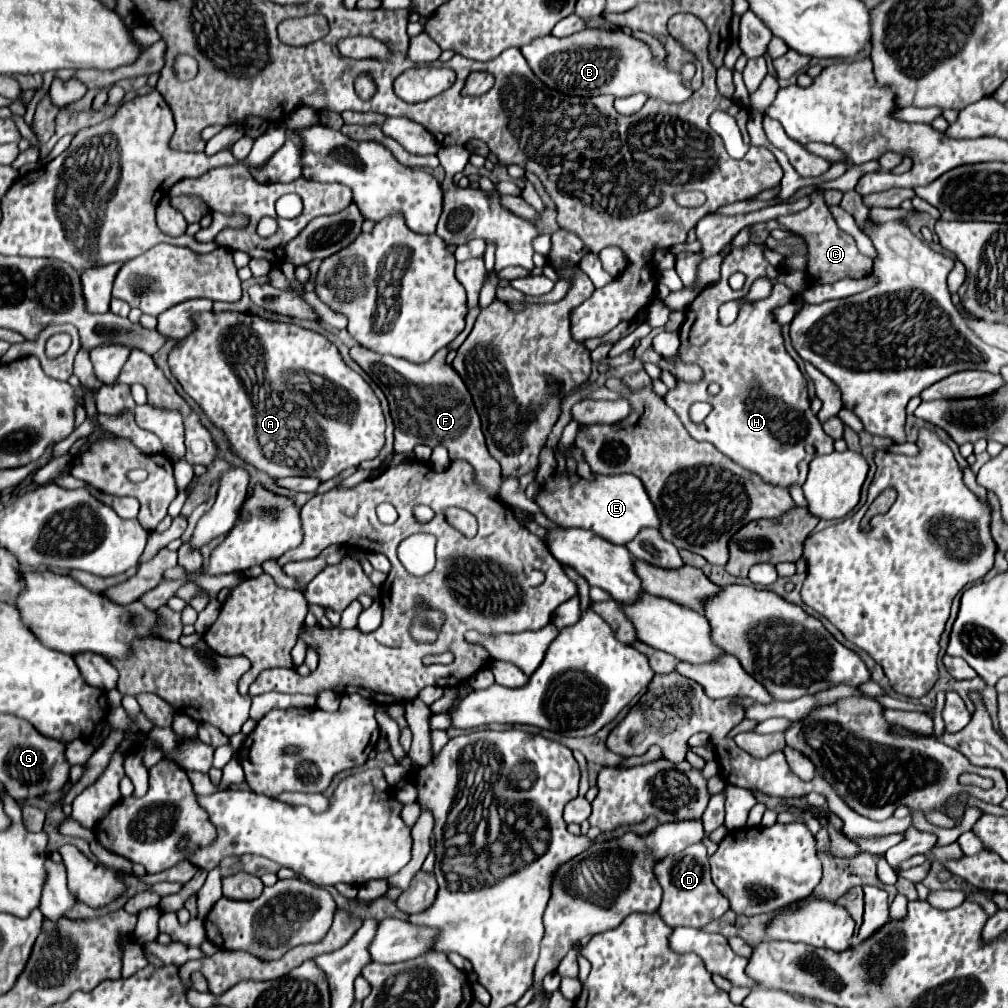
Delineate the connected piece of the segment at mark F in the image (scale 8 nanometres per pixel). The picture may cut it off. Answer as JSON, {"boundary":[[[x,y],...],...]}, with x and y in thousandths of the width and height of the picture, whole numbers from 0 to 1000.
{"boundary":[[[359,343],[347,345],[349,357],[375,381],[375,385],[383,391],[387,401],[387,411],[391,417],[391,448],[405,450],[413,440],[425,440],[431,444],[433,440],[440,440],[446,448],[446,454],[458,454],[468,460],[470,476],[486,492],[494,492],[496,488],[496,460],[484,448],[482,435],[478,429],[478,421],[474,409],[468,401],[468,393],[462,387],[458,375],[452,371],[448,363],[442,361],[444,347],[438,345],[421,361],[411,361],[401,355],[375,351]]]}

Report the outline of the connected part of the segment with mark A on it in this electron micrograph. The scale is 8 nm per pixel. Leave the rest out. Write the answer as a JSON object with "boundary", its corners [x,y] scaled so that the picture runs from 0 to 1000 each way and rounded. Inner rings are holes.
{"boundary":[[[208,310],[208,312],[198,312],[194,313],[196,325],[194,329],[190,329],[190,333],[185,333],[167,353],[171,371],[177,375],[177,379],[181,381],[181,385],[187,389],[187,393],[190,393],[200,407],[204,409],[204,413],[210,417],[212,423],[220,425],[222,431],[226,433],[230,446],[242,454],[246,460],[266,468],[272,474],[284,474],[284,472],[310,472],[315,476],[327,476],[333,470],[341,468],[343,464],[357,460],[361,456],[369,456],[375,452],[377,444],[381,442],[381,413],[379,413],[379,405],[377,405],[377,397],[373,395],[373,391],[369,389],[369,385],[361,379],[361,375],[357,371],[353,371],[351,367],[347,367],[339,353],[335,351],[333,343],[327,341],[319,331],[298,325],[294,321],[278,321],[278,319],[266,319],[262,315],[256,313],[248,313],[248,312],[236,312],[236,310]]]}

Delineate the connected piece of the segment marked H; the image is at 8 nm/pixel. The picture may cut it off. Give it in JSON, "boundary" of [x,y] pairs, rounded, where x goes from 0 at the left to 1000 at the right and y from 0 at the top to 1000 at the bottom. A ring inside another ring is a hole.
{"boundary":[[[742,240],[736,246],[726,246],[716,260],[714,278],[708,284],[700,284],[685,302],[675,325],[675,349],[667,355],[694,361],[698,365],[698,377],[694,377],[694,381],[673,379],[659,397],[673,411],[688,437],[708,440],[716,450],[752,470],[760,480],[786,484],[788,480],[798,480],[803,460],[810,450],[821,450],[827,446],[827,437],[815,427],[815,421],[804,407],[800,375],[778,347],[774,321],[768,315],[768,306],[786,300],[788,290],[780,282],[770,280],[764,296],[738,302],[728,321],[716,323],[712,317],[714,302],[740,294],[752,274],[774,274],[774,268],[760,258],[758,242]],[[728,270],[740,272],[740,282],[734,290],[728,290],[722,284],[722,276]],[[706,379],[712,379],[716,385],[712,393],[700,389]],[[688,399],[706,401],[706,409],[694,421],[688,421],[683,413]]]}

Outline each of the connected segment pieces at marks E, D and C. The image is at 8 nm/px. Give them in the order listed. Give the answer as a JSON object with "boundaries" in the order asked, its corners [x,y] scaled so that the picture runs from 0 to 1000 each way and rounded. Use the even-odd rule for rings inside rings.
{"boundaries":[[[[562,468],[558,474],[550,474],[546,480],[542,480],[532,498],[538,502],[538,508],[552,520],[560,524],[579,524],[587,526],[593,532],[605,536],[607,540],[623,540],[627,538],[637,524],[649,524],[655,526],[655,514],[649,506],[649,500],[645,498],[637,478],[627,470],[615,470],[615,472],[591,472],[591,478],[573,476],[569,482],[565,482]]],[[[687,837],[679,845],[659,851],[655,857],[651,857],[651,871],[659,883],[653,907],[665,921],[671,919],[698,921],[702,915],[712,913],[724,901],[722,893],[714,889],[712,881],[704,871],[702,847],[696,837]]],[[[808,188],[804,192],[804,204],[792,212],[784,212],[784,214],[776,214],[772,216],[772,220],[776,220],[780,226],[784,226],[786,230],[794,232],[800,242],[802,242],[802,250],[804,250],[804,262],[802,262],[802,278],[806,282],[817,282],[817,280],[829,280],[835,276],[857,276],[865,270],[865,256],[857,254],[847,236],[839,230],[835,230],[819,200],[817,200],[817,192],[813,188]]]]}

